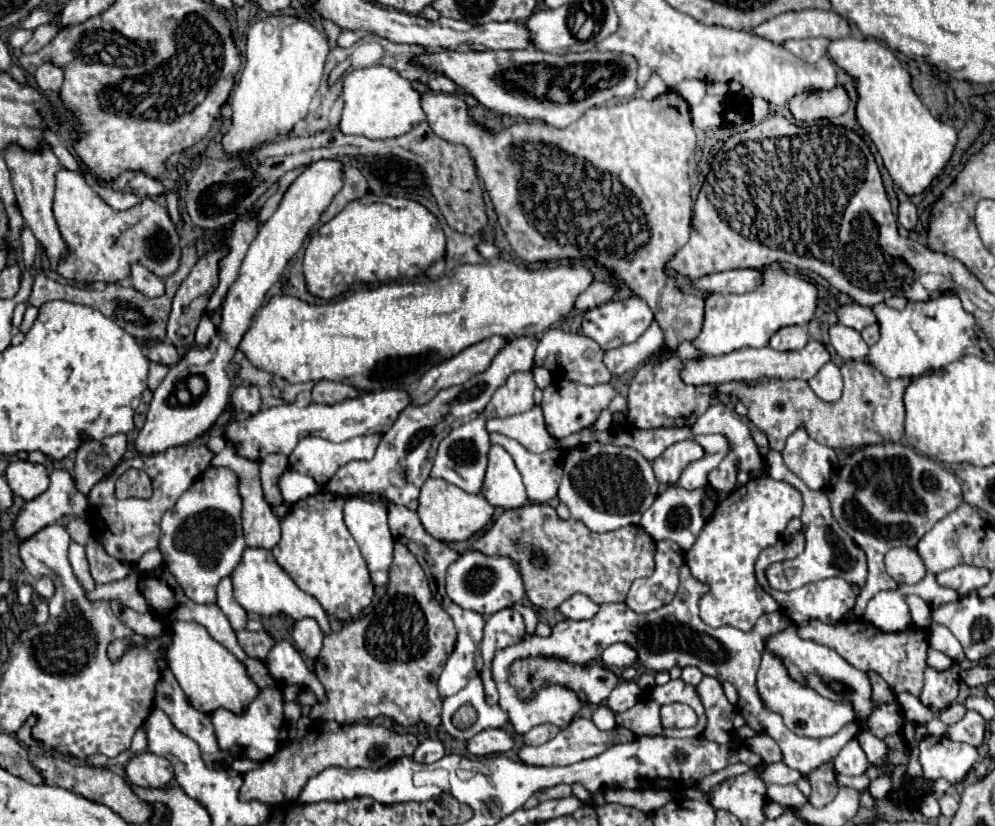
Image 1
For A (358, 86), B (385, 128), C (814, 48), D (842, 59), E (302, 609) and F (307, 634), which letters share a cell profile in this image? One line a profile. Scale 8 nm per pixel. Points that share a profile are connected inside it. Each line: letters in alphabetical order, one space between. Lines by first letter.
A B
C
D
E
F

